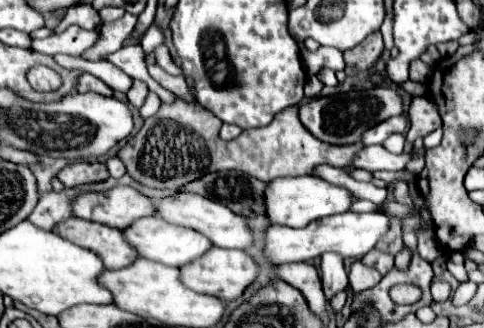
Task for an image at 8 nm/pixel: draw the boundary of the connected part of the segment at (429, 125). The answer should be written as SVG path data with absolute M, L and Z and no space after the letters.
M424 96L412 98L408 114L410 114L410 130L406 136L408 142L414 142L416 138L424 138L442 126L442 120L440 120L436 106Z

